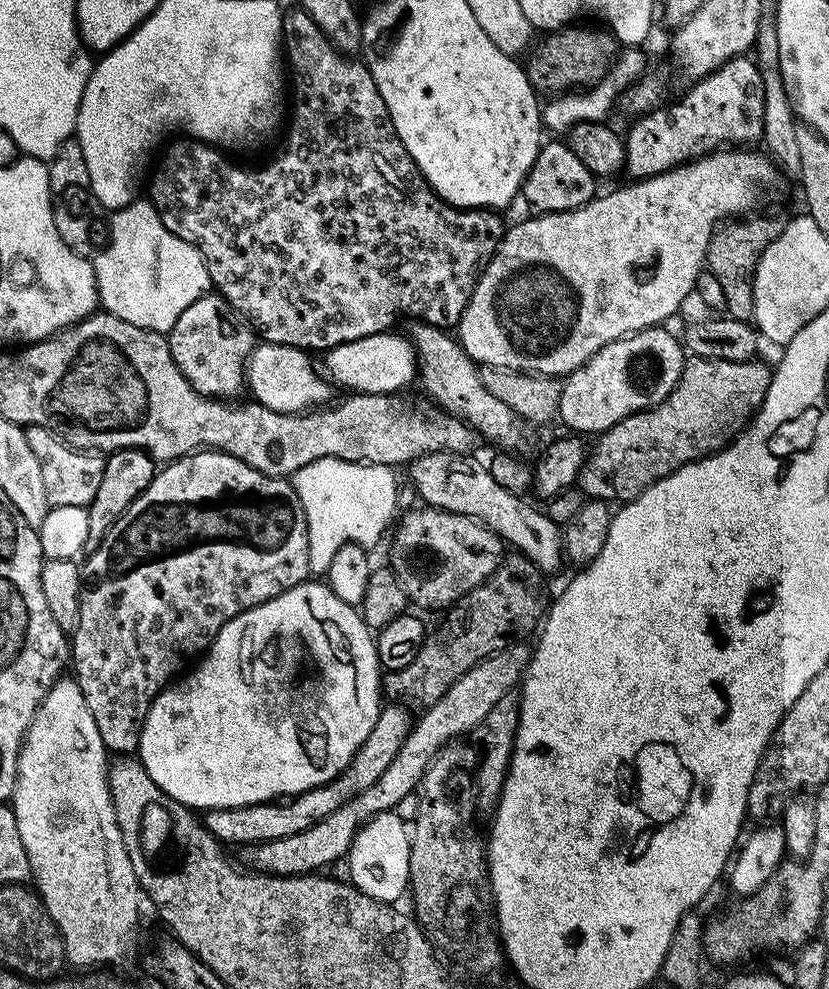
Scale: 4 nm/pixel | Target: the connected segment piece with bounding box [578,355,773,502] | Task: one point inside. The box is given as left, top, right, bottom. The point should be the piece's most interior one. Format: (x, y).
(711, 404)

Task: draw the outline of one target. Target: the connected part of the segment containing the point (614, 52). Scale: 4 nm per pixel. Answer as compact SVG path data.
M565 26L552 31L535 41L527 53L526 71L528 81L537 93L564 94L569 90L584 90L597 84L612 67L618 55L618 41L611 32L596 28Z

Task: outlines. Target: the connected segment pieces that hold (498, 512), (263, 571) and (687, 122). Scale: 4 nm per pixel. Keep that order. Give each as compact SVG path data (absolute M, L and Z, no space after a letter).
M431 452L419 456L410 465L411 487L427 507L469 516L477 524L498 534L505 545L512 547L513 544L516 547L513 549L541 572L551 574L558 571L560 563L563 565L566 560L561 525L554 523L547 511L540 509L539 512L534 505L527 504L524 496L515 496L510 490L498 486L488 464L476 458L462 452Z
M201 450L191 456L183 456L181 460L165 463L156 473L156 477L142 490L132 505L110 526L106 538L98 546L98 550L87 553L82 564L82 583L80 586L80 617L76 631L70 636L70 668L73 668L74 679L82 690L82 698L86 698L86 706L90 706L90 714L94 714L94 722L98 726L98 734L102 734L104 747L112 754L132 754L138 748L138 725L148 713L152 700L174 678L185 671L184 663L188 659L199 657L207 652L214 642L218 630L226 626L238 614L290 590L294 586L305 583L309 579L307 560L307 520L293 485L287 479L278 476L267 476L246 462L238 462L225 452Z
M747 55L735 56L728 60L718 70L691 85L692 89L681 100L676 100L667 107L653 108L642 116L637 116L624 136L624 167L633 181L644 180L648 176L657 176L679 164L685 164L705 152L717 149L719 146L752 146L764 134L764 87L762 74L756 67L755 59Z

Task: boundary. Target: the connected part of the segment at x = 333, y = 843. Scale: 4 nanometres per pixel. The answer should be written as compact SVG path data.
M513 642L500 652L480 660L466 674L457 678L446 690L446 694L438 702L427 705L423 709L424 717L411 725L405 736L398 754L394 754L394 762L386 766L382 778L374 782L374 786L366 786L366 790L358 792L350 801L346 802L334 814L326 814L322 822L310 826L310 830L302 830L298 834L290 834L286 838L265 840L253 847L252 860L259 871L264 874L277 876L303 876L324 870L327 864L335 860L343 861L348 854L348 847L352 844L356 832L361 824L367 824L379 812L390 812L399 809L399 804L408 795L415 793L420 787L420 779L428 763L440 753L446 744L453 743L455 738L471 733L472 729L494 710L494 702L502 698L502 694L513 691L521 683L522 677L528 670L528 661L532 658L533 649L524 642Z

